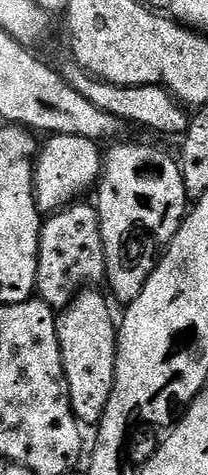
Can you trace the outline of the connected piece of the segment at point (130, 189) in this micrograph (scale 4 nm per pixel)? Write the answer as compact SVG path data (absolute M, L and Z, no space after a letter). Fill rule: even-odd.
M114 143L110 147L114 148L104 153L101 179L95 189L95 207L105 251L105 280L113 290L112 299L117 299L121 306L128 306L135 298L139 298L139 290L147 286L147 278L151 278L158 260L175 238L187 215L191 197L185 189L181 165L174 153L172 156L153 144L121 143Z

